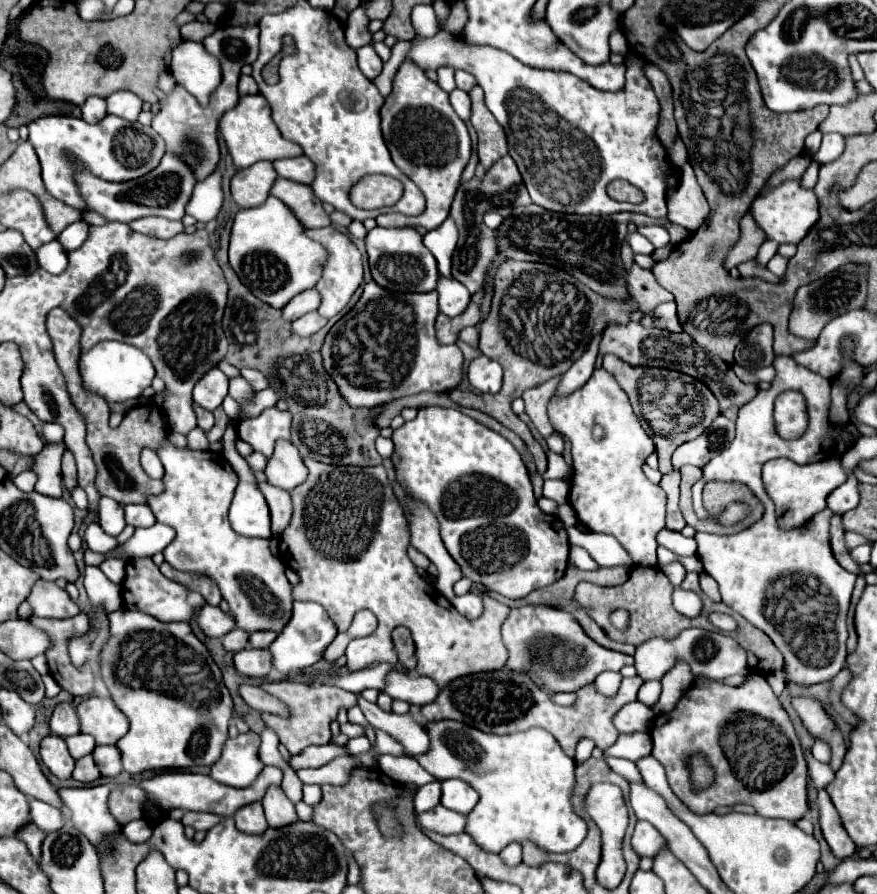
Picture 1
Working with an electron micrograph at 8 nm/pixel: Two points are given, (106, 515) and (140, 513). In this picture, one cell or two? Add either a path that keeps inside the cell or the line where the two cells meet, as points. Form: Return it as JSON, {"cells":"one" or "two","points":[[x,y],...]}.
{"cells":"two","points":[[123,505],[127,525]]}

